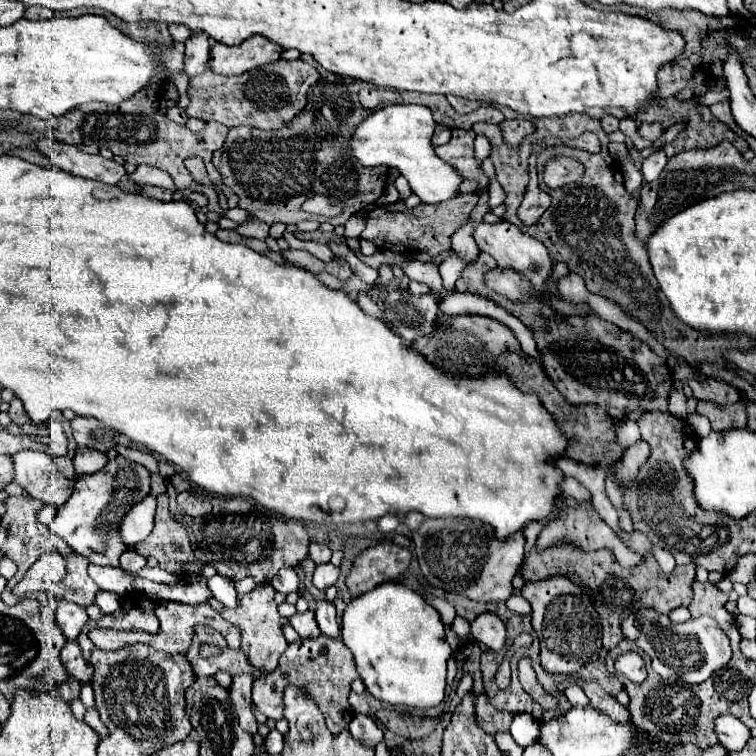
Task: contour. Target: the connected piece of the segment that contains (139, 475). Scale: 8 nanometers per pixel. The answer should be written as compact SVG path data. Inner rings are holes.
M124 456L108 460L106 472L100 470L90 476L78 476L74 492L66 504L58 508L52 530L64 538L74 552L84 556L92 564L118 566L120 554L126 550L122 538L118 538L118 522L122 516L150 492L150 472L142 464L130 462Z

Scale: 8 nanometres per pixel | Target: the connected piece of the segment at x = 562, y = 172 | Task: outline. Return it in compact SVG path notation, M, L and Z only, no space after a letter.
M550 158L544 168L544 182L548 188L558 190L584 176L584 166L574 158Z

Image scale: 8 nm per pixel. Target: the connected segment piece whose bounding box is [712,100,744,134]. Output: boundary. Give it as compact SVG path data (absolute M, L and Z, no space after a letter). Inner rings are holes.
M726 100L726 102L718 102L718 104L712 104L712 114L714 114L718 120L722 120L724 124L728 124L736 134L744 134L744 132L738 128L738 124L734 122L734 118L732 118L730 102L728 102L728 100Z

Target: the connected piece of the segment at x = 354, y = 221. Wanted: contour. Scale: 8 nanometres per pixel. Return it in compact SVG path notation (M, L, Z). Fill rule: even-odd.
M352 216L346 226L344 226L344 236L346 238L360 238L360 232L364 230L364 218L362 216Z

